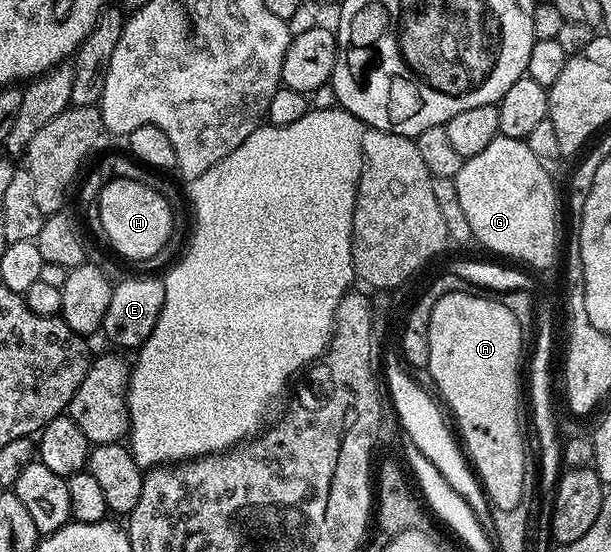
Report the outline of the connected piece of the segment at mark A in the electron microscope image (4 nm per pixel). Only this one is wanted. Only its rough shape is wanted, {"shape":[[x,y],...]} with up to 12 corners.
{"shape":[[490,295],[429,322],[438,395],[494,506],[519,500],[525,348]]}

